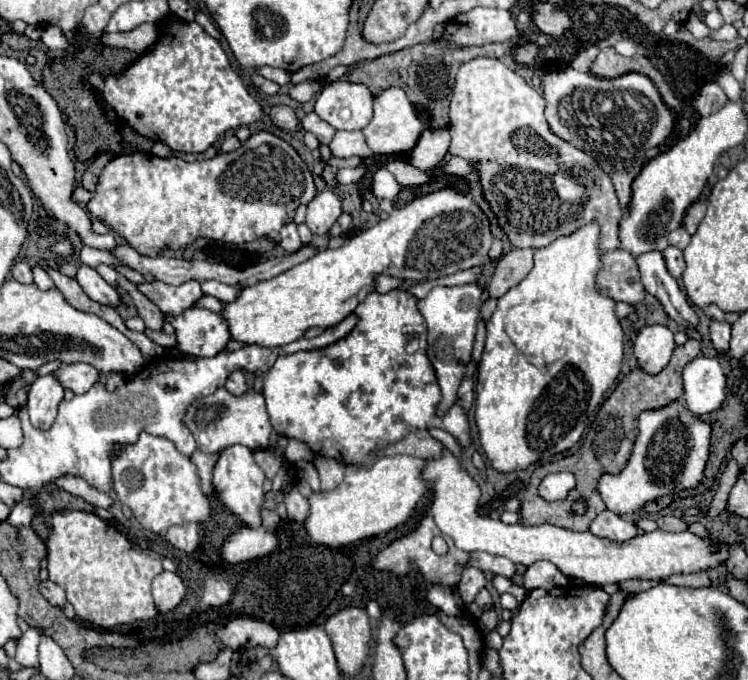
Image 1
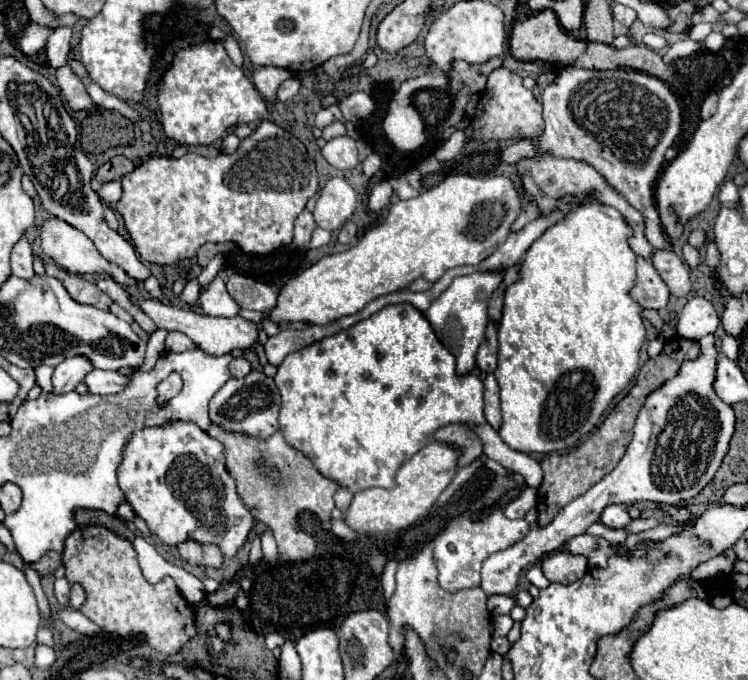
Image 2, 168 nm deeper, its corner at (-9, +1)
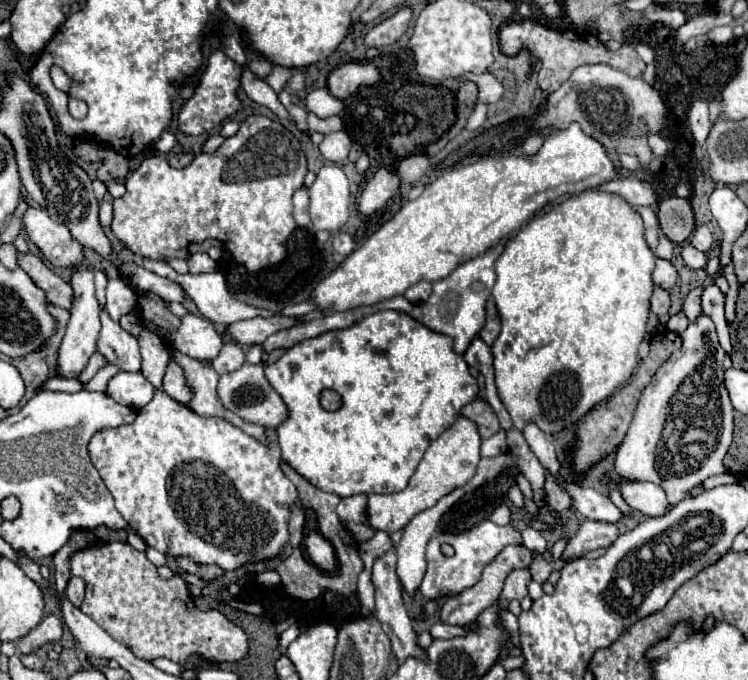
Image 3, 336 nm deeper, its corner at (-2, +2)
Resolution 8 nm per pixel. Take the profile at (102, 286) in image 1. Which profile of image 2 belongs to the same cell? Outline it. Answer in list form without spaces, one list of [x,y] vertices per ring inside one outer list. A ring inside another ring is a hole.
[[[130,294],[130,300],[148,316],[154,320],[154,324],[158,328],[164,328],[164,330],[178,330],[182,334],[186,334],[194,344],[196,348],[200,348],[202,352],[206,352],[208,356],[224,356],[236,348],[252,348],[256,338],[258,338],[258,332],[256,332],[256,324],[254,322],[248,322],[240,316],[234,316],[234,318],[220,318],[220,316],[208,316],[208,314],[200,314],[200,312],[194,312],[194,310],[184,310],[184,308],[178,308],[178,306],[172,306],[172,304],[162,304],[158,300],[152,300],[152,298],[142,298],[142,296],[134,296]]]

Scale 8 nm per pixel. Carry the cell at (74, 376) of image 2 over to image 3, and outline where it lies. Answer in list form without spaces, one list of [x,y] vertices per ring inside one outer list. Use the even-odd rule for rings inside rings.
[[[85,263],[77,265],[73,269],[73,275],[71,275],[71,287],[75,291],[75,299],[73,299],[73,307],[71,307],[71,319],[67,323],[67,331],[65,331],[61,349],[59,349],[57,371],[59,371],[61,377],[77,377],[85,369],[91,353],[97,349],[97,333],[101,329],[101,323],[99,323],[101,305],[99,305],[99,301],[95,297],[93,275],[95,275],[95,271]]]

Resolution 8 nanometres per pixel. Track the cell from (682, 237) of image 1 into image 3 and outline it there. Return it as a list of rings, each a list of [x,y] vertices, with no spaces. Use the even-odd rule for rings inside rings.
[[[701,225],[701,227],[697,227],[697,229],[693,231],[693,235],[691,235],[691,245],[693,245],[695,249],[699,249],[699,251],[705,251],[705,253],[713,247],[713,235],[711,235],[711,231],[707,229],[707,225]]]

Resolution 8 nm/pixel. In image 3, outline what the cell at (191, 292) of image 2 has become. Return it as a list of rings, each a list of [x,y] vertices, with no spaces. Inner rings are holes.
[[[193,313],[181,319],[181,327],[171,335],[171,341],[181,353],[201,361],[215,359],[223,347],[223,339],[213,323]]]

